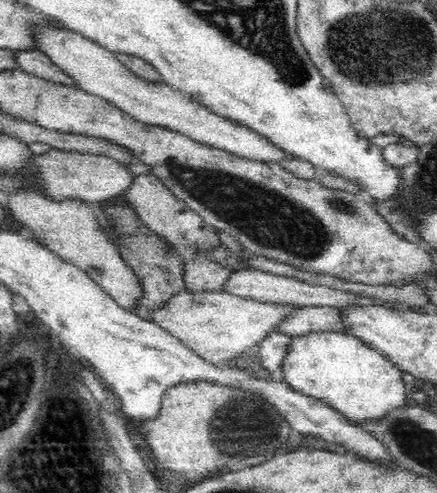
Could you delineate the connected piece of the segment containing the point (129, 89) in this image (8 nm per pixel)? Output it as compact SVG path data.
M37 27L33 29L33 36L38 50L48 55L52 63L68 74L76 82L76 88L108 100L141 123L169 128L188 136L191 140L245 159L278 163L282 159L297 158L278 149L257 132L208 110L189 94L176 90L163 81L152 83L134 75L120 63L115 53L79 33L61 27Z

